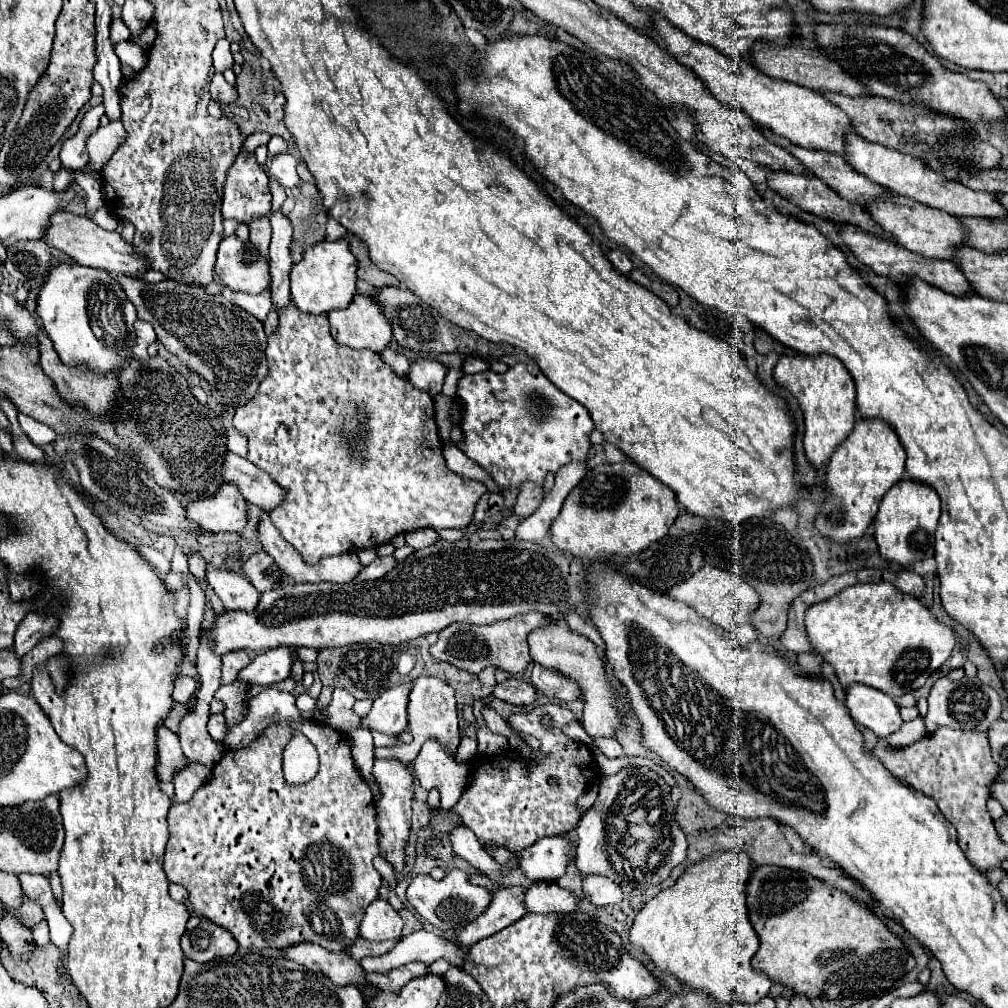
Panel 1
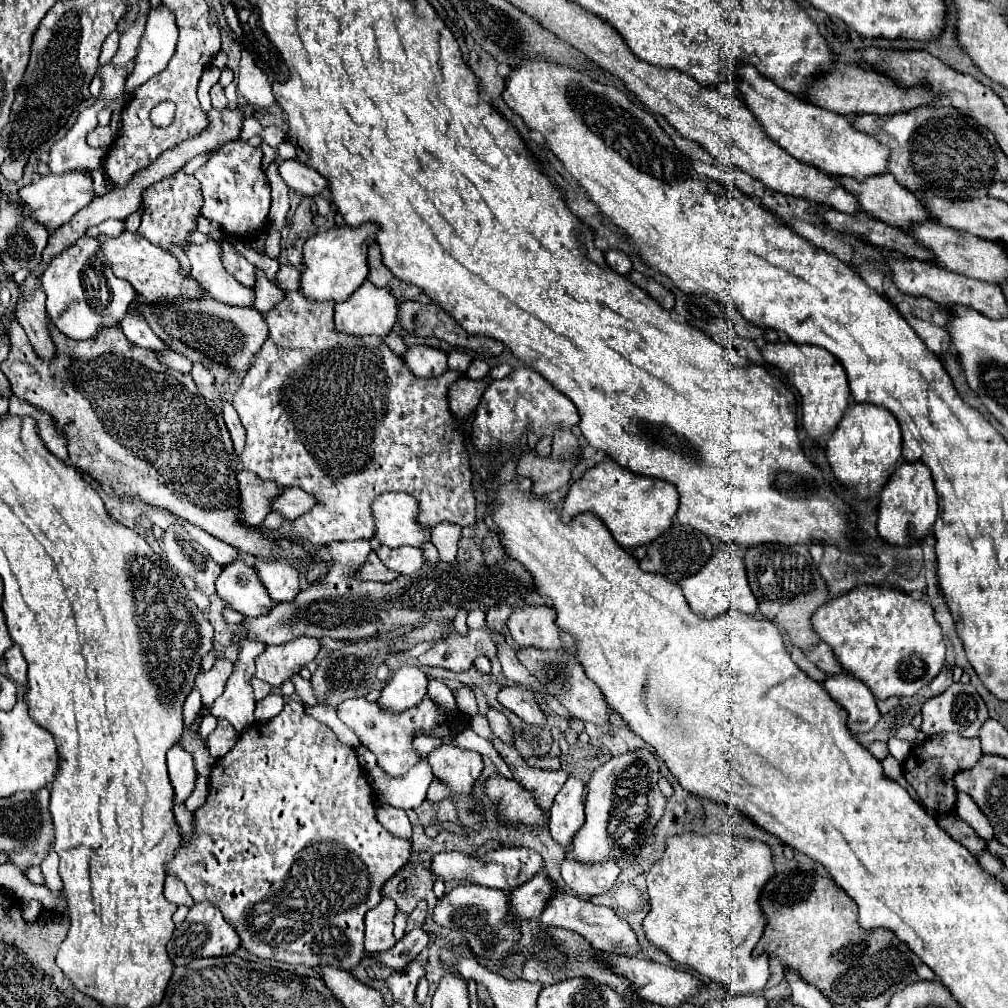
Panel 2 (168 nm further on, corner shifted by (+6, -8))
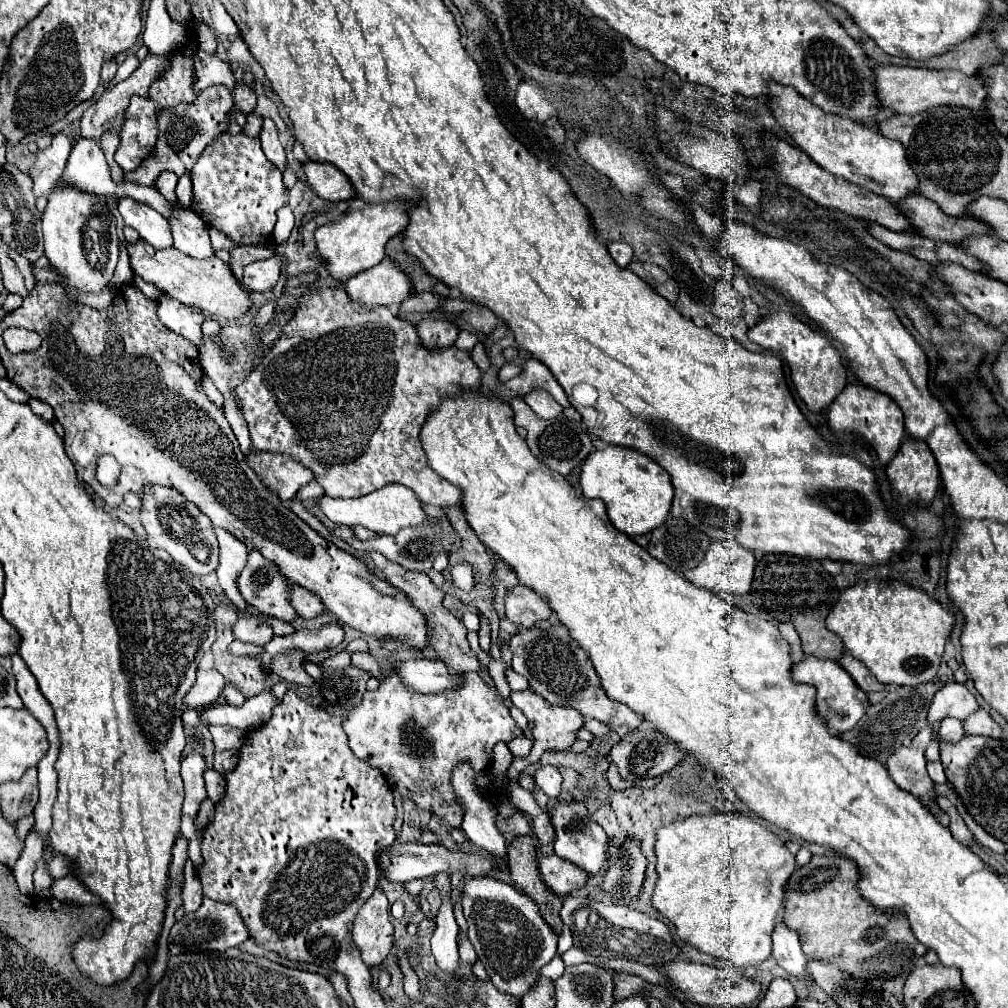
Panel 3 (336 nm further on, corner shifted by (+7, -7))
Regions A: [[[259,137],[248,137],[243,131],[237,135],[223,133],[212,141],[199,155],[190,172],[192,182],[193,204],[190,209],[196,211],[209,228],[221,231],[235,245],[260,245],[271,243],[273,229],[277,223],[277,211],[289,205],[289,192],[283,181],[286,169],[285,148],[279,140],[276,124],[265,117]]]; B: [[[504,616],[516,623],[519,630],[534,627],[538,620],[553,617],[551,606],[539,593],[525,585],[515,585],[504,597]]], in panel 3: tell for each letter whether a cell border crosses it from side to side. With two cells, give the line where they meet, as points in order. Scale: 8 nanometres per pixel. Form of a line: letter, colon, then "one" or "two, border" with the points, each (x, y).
A: two, border (258, 137), (264, 154), (282, 172)
B: one

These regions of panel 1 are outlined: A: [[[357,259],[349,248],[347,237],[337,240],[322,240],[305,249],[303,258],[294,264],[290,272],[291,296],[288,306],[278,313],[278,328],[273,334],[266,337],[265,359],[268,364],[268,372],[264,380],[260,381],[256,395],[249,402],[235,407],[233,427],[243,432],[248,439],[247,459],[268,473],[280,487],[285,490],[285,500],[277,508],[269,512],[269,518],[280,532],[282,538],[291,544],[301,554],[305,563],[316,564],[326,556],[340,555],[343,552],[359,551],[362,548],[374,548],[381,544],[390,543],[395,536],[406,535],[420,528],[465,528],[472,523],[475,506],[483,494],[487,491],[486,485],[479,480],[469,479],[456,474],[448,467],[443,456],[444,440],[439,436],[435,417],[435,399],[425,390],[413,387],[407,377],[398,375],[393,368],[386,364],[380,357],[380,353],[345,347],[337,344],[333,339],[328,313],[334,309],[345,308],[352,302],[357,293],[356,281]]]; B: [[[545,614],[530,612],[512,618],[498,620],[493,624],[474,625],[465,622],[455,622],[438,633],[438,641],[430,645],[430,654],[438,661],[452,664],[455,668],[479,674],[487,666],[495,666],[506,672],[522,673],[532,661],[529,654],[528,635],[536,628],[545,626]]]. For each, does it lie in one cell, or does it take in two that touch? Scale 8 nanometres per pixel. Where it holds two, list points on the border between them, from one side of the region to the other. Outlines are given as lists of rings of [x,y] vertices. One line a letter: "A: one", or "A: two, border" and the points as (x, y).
A: two, border (292, 300), (299, 309), (309, 314), (320, 314), (324, 311), (327, 313)
B: one

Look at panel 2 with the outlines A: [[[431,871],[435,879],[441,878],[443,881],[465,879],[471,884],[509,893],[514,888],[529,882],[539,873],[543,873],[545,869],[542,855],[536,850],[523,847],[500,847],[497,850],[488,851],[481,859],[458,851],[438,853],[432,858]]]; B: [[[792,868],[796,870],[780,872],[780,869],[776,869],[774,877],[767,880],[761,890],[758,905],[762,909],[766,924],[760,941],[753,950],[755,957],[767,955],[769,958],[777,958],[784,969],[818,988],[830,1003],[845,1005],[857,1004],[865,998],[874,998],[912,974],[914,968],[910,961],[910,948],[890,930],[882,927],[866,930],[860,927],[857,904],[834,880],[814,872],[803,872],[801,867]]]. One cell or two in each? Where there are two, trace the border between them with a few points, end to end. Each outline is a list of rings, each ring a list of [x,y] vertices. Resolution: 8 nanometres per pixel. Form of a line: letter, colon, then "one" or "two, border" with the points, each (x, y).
A: one
B: one

